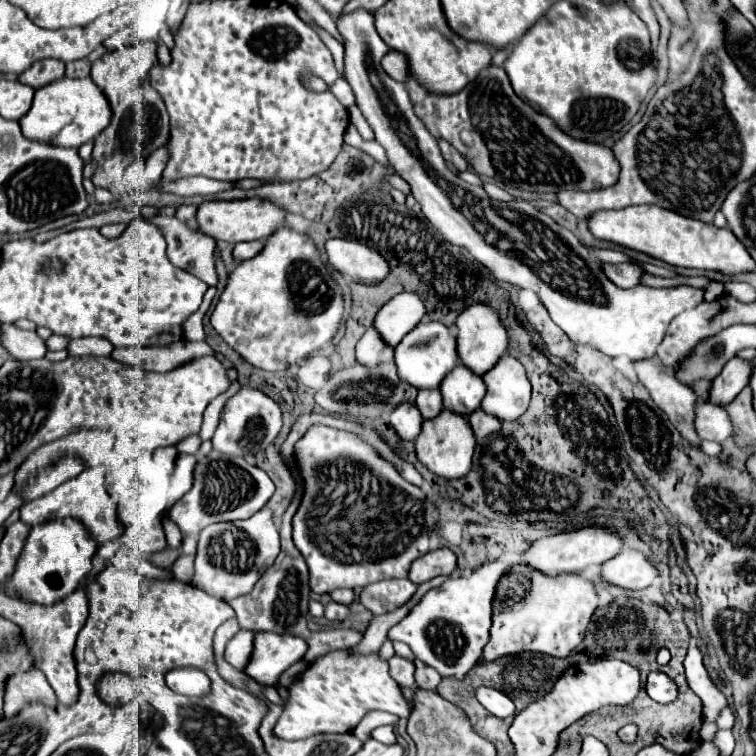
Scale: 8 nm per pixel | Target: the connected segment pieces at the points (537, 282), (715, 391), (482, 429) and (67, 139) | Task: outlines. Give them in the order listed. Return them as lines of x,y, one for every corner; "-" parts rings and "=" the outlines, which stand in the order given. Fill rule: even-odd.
355,10
345,14
337,20
337,26
345,38
345,78
351,84
357,106
363,112
367,124
375,132
375,140
385,148
389,164
393,170
411,186
411,194
421,204
423,214
427,220
443,234
443,238
455,246
467,248
483,266
487,266
493,276
501,282
509,282
519,288
535,290
541,302
545,304
547,312
555,320
563,332
581,344
591,344
593,348
601,350
607,356
627,356
629,360
643,360
655,356
657,346
665,336
665,328
685,308
693,308
703,302
703,290
691,286
677,286
677,288
649,288
649,286
635,286
631,290
623,290
615,286
605,274
603,266
593,260
593,254
579,242
579,238
557,224
545,212
533,208
527,200
511,200
499,202
491,200
483,188
471,186
461,182
455,172
445,166
437,140
427,132
423,122
415,116
413,104
405,90
405,84
395,82
385,74
381,68
381,58
387,54
387,44
379,38
375,30
373,12
=
731,358
723,372
713,380
711,392
709,392
709,402
713,402
715,406
721,404
729,404
747,384
751,378
751,360
743,360
743,358
=
477,408
473,414
469,414
469,424
477,438
485,438
501,430
501,420
497,420
497,416
489,416
483,408
=
67,78
55,80
35,90
35,100
29,112
19,120
21,130
31,140
51,142
53,146
73,146
93,140
111,122
111,106
103,90
91,78

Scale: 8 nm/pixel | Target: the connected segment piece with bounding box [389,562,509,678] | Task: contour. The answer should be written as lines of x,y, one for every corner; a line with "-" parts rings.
483,564
469,576
449,578
439,588
429,590
421,602
389,630
391,640
405,642
417,660
435,668
441,676
465,676
483,656
491,628
491,602
495,586
509,570
509,564

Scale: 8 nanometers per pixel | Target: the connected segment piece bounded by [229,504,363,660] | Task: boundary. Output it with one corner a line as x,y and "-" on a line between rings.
293,504
285,510
283,514
283,524
279,528
281,534
281,552
275,560
275,564
261,576
261,580
255,584
255,588
229,602
233,606
235,616
239,620
239,626
245,630
261,632
261,630
273,630
273,632
283,632
283,634
295,634
301,636
309,642
309,660
315,660
321,656
325,650
339,650
339,648
353,648
361,642
361,634
355,630
321,630
321,632
311,632
307,628
307,604
309,604
309,570
307,564
301,556
301,552
295,548
291,540
291,520
293,520

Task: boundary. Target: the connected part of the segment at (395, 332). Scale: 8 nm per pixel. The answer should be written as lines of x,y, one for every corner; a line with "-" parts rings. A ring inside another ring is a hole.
401,292
379,310
373,326
387,344
395,346
421,322
425,312
425,304
415,292

